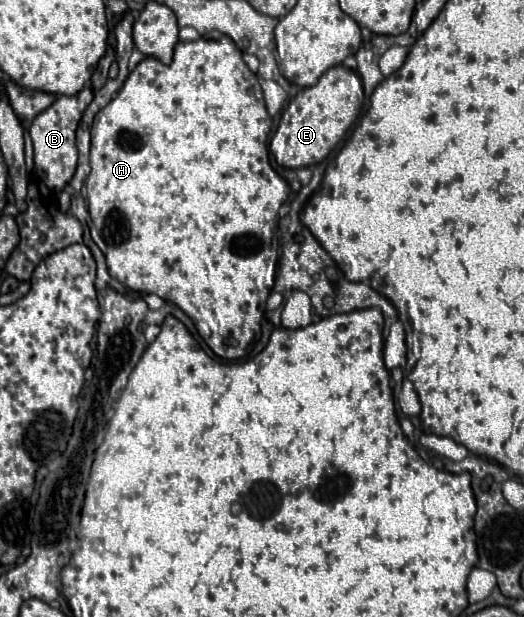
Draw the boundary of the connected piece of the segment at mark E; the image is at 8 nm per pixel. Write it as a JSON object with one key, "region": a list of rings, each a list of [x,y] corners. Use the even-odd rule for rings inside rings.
{"region":[[[339,64],[329,68],[315,86],[303,88],[283,110],[279,128],[271,140],[275,160],[285,168],[319,164],[343,138],[363,104],[363,84],[354,70]]]}

